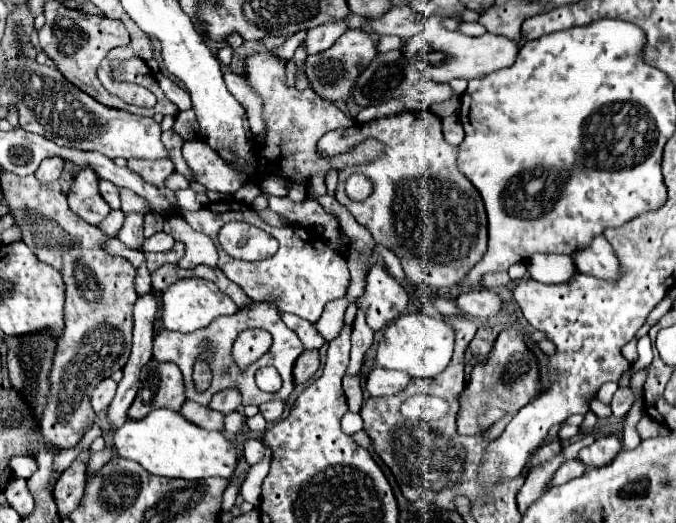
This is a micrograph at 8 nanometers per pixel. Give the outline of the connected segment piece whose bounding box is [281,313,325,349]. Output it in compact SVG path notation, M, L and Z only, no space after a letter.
M281 313L281 319L285 321L287 327L297 331L297 335L303 341L305 349L321 349L321 345L325 343L325 339L315 329L315 323L309 323L309 321L301 319L299 315L291 315L291 313Z

